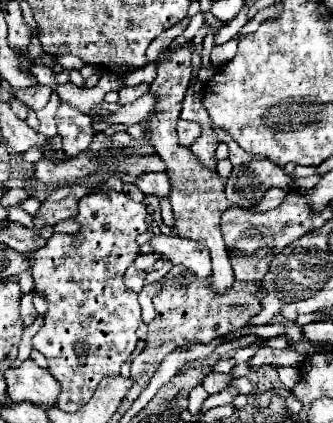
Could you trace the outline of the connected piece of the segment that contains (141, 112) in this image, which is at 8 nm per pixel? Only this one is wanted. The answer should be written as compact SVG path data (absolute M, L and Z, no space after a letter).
M149 90L149 92L145 92L141 98L137 98L135 102L121 106L121 108L119 108L115 114L111 114L109 118L103 118L101 122L93 122L93 130L95 130L95 132L101 132L101 130L105 130L105 128L111 126L111 124L127 124L127 126L131 126L131 124L143 122L143 120L147 120L149 114L155 110L157 100L159 100L159 96Z

